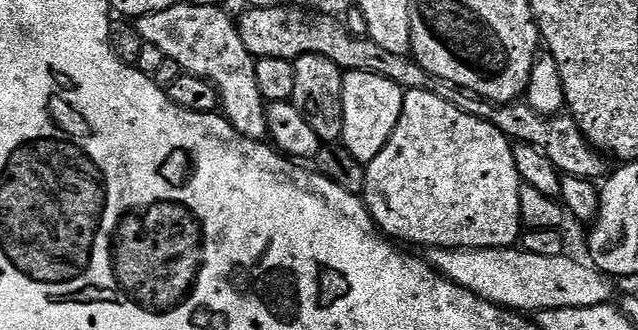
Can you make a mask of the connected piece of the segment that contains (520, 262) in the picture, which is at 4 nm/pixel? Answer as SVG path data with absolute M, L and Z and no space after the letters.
M520 248L504 250L438 250L430 249L427 261L447 280L467 288L492 306L514 312L536 312L551 308L591 308L614 301L614 279L584 261L576 262L565 254L531 256Z

